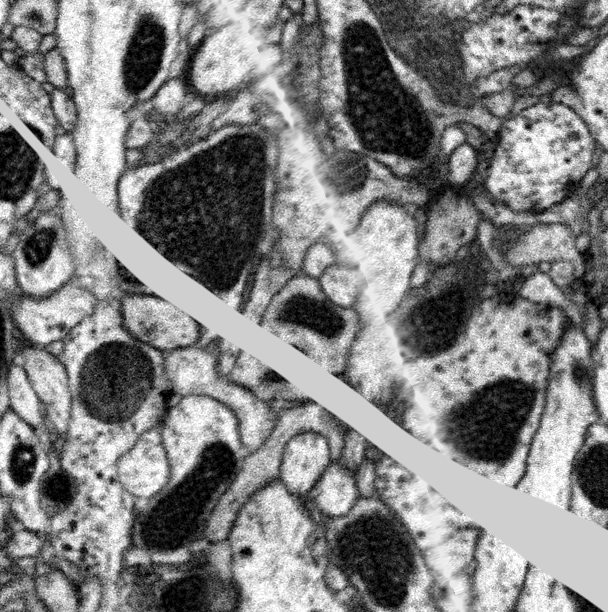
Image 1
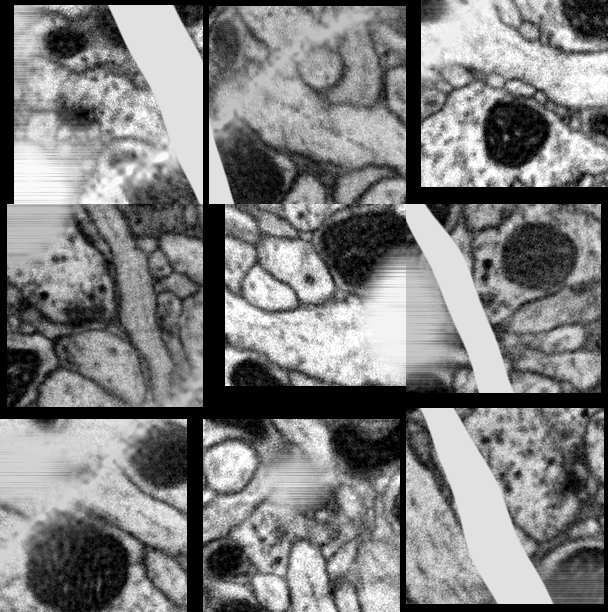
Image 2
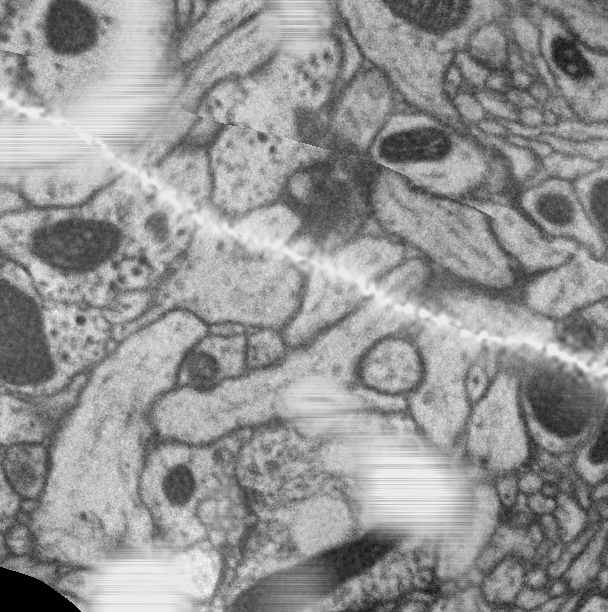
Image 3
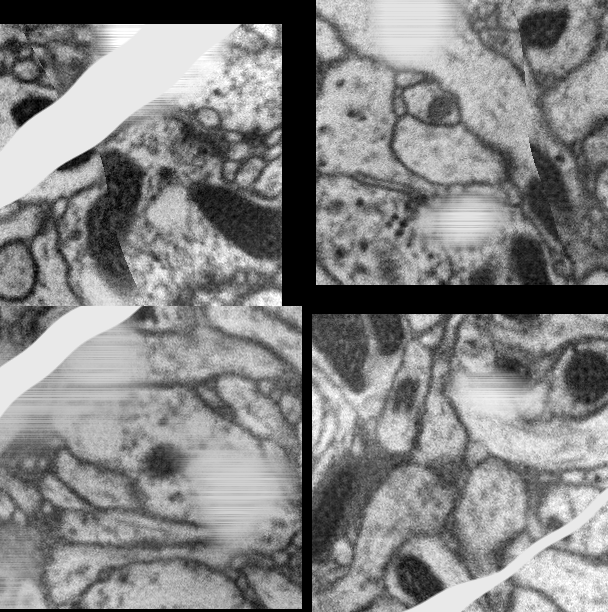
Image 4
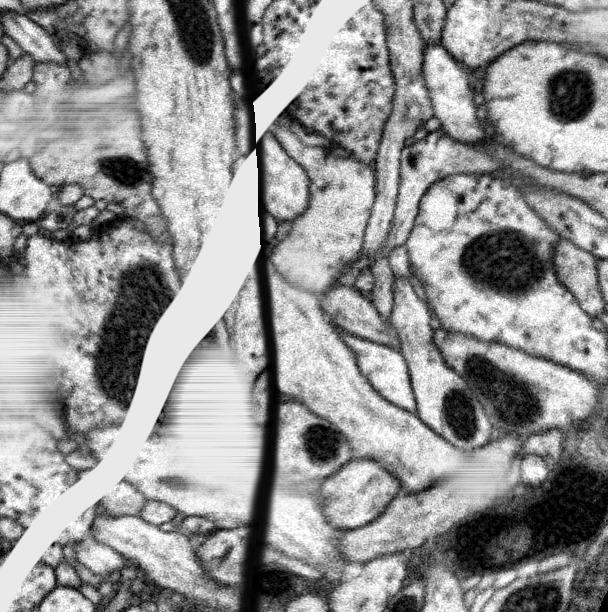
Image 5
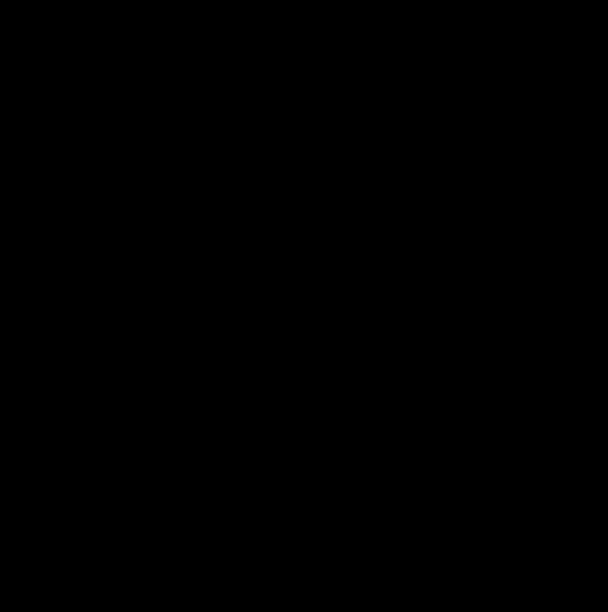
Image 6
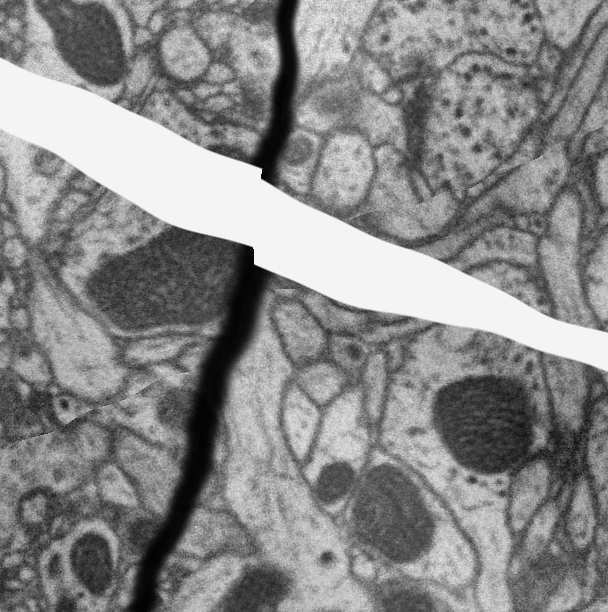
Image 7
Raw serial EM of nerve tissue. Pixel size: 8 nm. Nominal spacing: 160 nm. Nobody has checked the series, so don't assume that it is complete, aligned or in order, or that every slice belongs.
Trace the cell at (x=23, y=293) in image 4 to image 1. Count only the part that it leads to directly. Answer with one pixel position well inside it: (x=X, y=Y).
(x=167, y=325)

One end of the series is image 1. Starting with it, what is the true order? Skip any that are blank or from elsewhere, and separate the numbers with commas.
1, 2, 7, 5, 4, 3

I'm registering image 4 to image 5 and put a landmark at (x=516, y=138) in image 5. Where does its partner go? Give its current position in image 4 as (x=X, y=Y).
(x=192, y=581)

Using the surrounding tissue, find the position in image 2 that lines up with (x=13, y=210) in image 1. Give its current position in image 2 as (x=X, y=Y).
(x=546, y=137)

